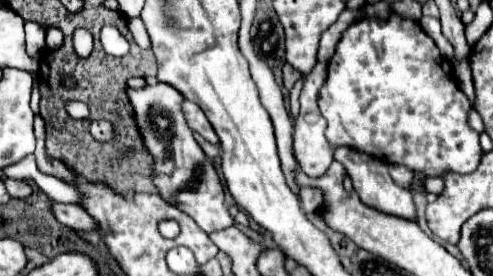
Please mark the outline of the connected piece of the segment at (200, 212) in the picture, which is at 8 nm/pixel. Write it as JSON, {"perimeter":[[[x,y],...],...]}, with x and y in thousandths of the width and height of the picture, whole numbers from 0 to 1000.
{"perimeter":[[[310,308],[290,322],[258,315],[262,373],[270,388],[278,467],[290,496],[290,518],[310,569],[310,670],[318,699],[351,750],[383,779],[416,844],[448,837],[473,815],[473,793],[452,728],[452,670],[448,649],[412,554],[412,540],[391,504],[391,475],[375,453],[375,424],[367,409],[367,337],[343,322],[343,308]]]}

